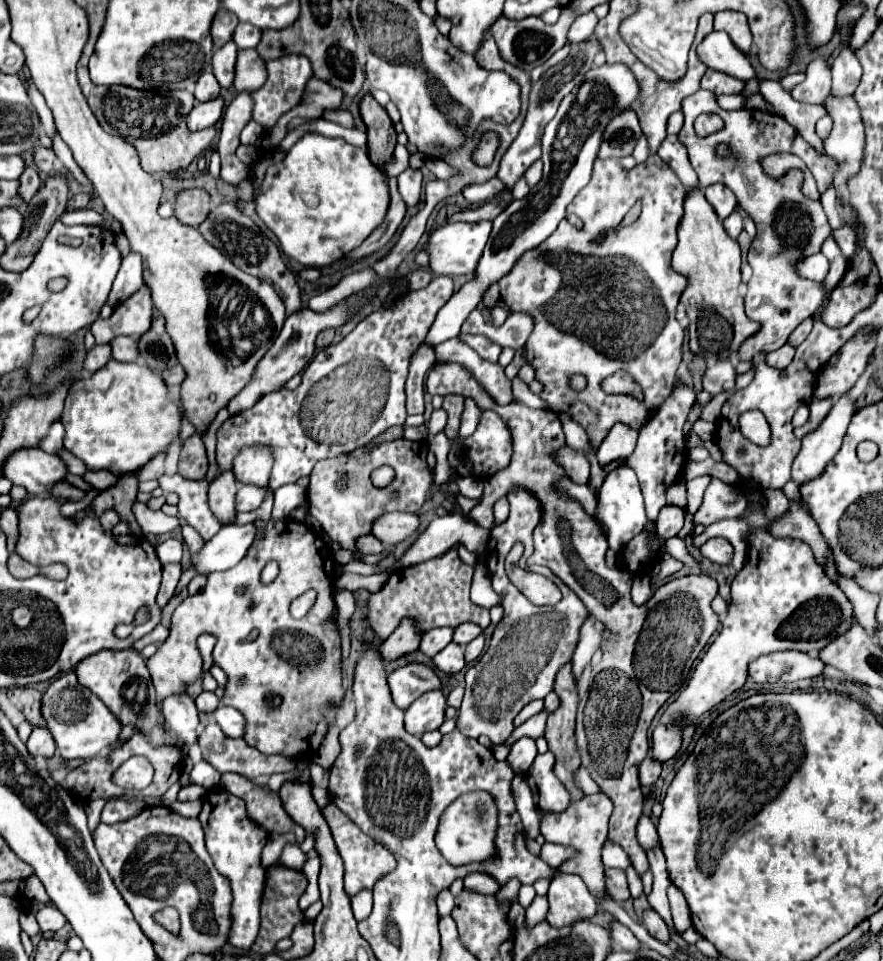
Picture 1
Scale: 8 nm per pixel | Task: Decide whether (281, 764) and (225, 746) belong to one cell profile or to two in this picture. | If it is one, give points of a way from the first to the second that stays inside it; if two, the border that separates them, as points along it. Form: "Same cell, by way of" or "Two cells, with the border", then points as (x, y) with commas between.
Same cell, by way of (252, 764)

